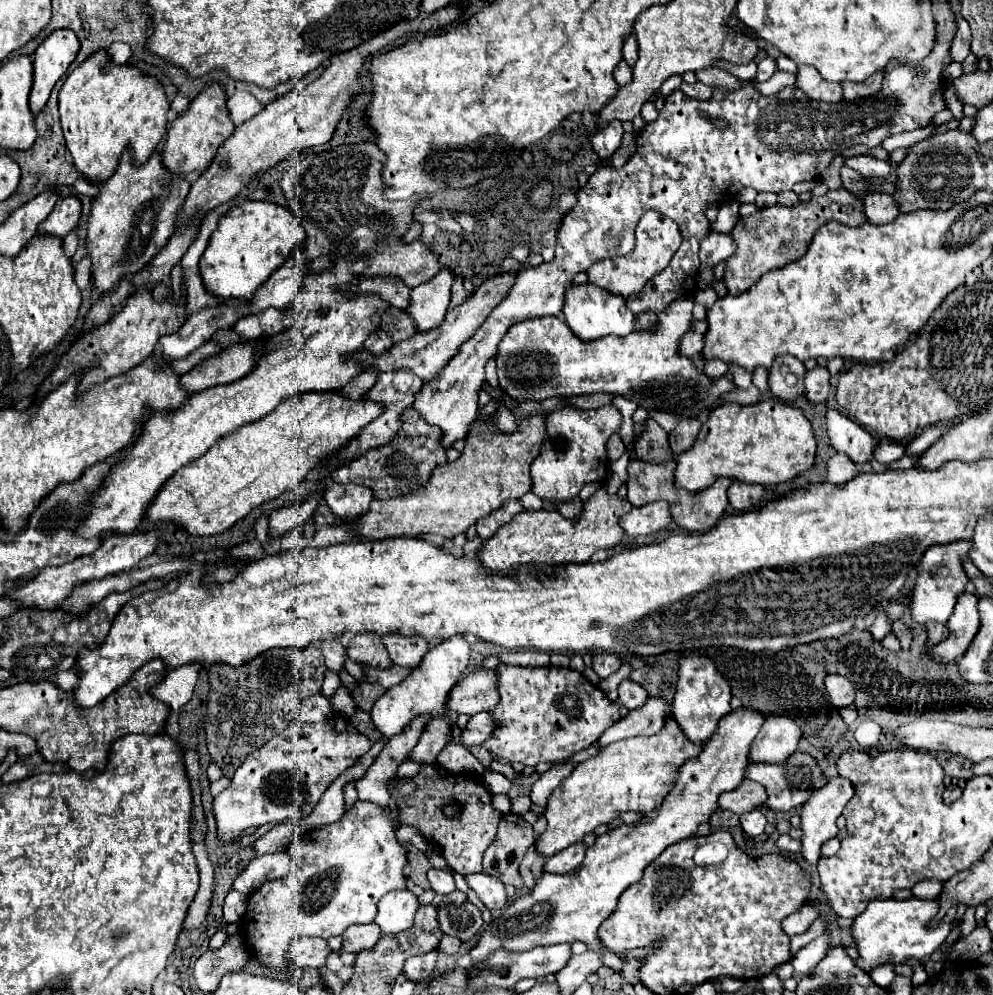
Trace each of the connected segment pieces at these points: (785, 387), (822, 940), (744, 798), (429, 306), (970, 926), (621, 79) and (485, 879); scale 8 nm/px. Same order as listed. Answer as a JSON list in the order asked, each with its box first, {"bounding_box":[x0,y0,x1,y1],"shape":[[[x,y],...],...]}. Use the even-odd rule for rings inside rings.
[{"bounding_box":[768,355,806,403],"shape":[[[784,355],[776,357],[772,373],[768,375],[768,385],[774,397],[790,403],[804,393],[804,377],[806,377],[804,365],[796,361],[796,357]]]},{"bounding_box":[792,935,828,975],"shape":[[[826,935],[814,939],[810,945],[806,945],[804,949],[800,949],[796,953],[796,957],[792,959],[792,965],[794,965],[796,975],[808,973],[814,965],[818,965],[818,961],[824,959],[826,951],[828,951],[828,937]]]},{"bounding_box":[720,779,768,815],"shape":[[[744,779],[740,787],[720,795],[720,809],[728,809],[736,815],[742,815],[742,813],[764,807],[766,799],[768,799],[768,795],[766,795],[764,785],[758,785],[756,781]]]},{"bounding_box":[408,269,452,331],"shape":[[[440,269],[428,283],[412,289],[408,313],[416,321],[418,331],[428,331],[440,325],[447,313],[452,287],[450,269]]]},{"bounding_box":[960,909,976,937],"shape":[[[966,909],[964,917],[962,917],[962,923],[960,923],[960,937],[966,937],[974,931],[976,927],[976,921],[974,921],[974,909]]]},{"bounding_box":[614,61,632,85],"shape":[[[620,61],[620,65],[616,65],[616,69],[614,69],[614,77],[616,77],[618,85],[626,85],[632,79],[632,69],[624,61]]]},{"bounding_box":[464,873,506,911],"shape":[[[476,873],[476,875],[466,875],[464,877],[468,887],[480,897],[480,901],[490,909],[490,911],[500,911],[506,905],[506,893],[504,885],[496,881],[496,877],[488,873]]]}]

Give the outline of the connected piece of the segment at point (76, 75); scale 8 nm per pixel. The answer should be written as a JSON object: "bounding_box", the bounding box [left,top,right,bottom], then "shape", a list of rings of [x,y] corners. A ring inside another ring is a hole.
{"bounding_box":[58,51,170,183],"shape":[[[106,51],[94,53],[74,69],[66,77],[58,99],[66,149],[74,159],[74,167],[90,183],[106,183],[114,175],[124,147],[132,151],[136,165],[146,163],[166,133],[170,105],[162,85],[130,65],[116,67]]]}

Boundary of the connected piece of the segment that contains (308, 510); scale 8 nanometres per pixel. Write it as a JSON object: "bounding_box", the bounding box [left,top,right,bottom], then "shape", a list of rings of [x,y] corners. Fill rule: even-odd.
{"bounding_box":[269,493,320,538],"shape":[[[316,493],[314,497],[310,497],[310,501],[302,503],[300,507],[284,507],[280,511],[274,511],[269,515],[269,529],[270,535],[273,538],[280,538],[282,533],[290,531],[294,525],[308,521],[312,517],[312,513],[316,511],[316,497],[320,493]]]}

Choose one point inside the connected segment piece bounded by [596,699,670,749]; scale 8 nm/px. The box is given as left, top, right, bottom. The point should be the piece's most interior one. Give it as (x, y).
(647, 721)

